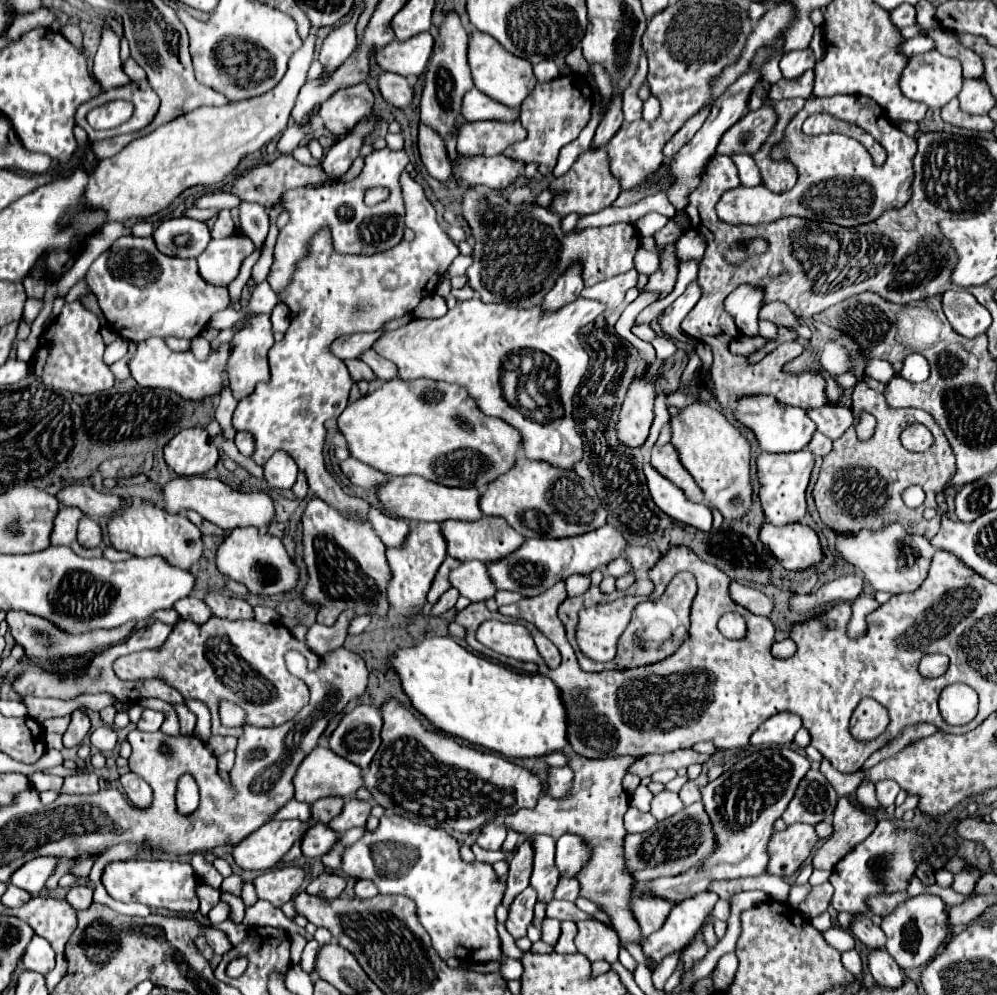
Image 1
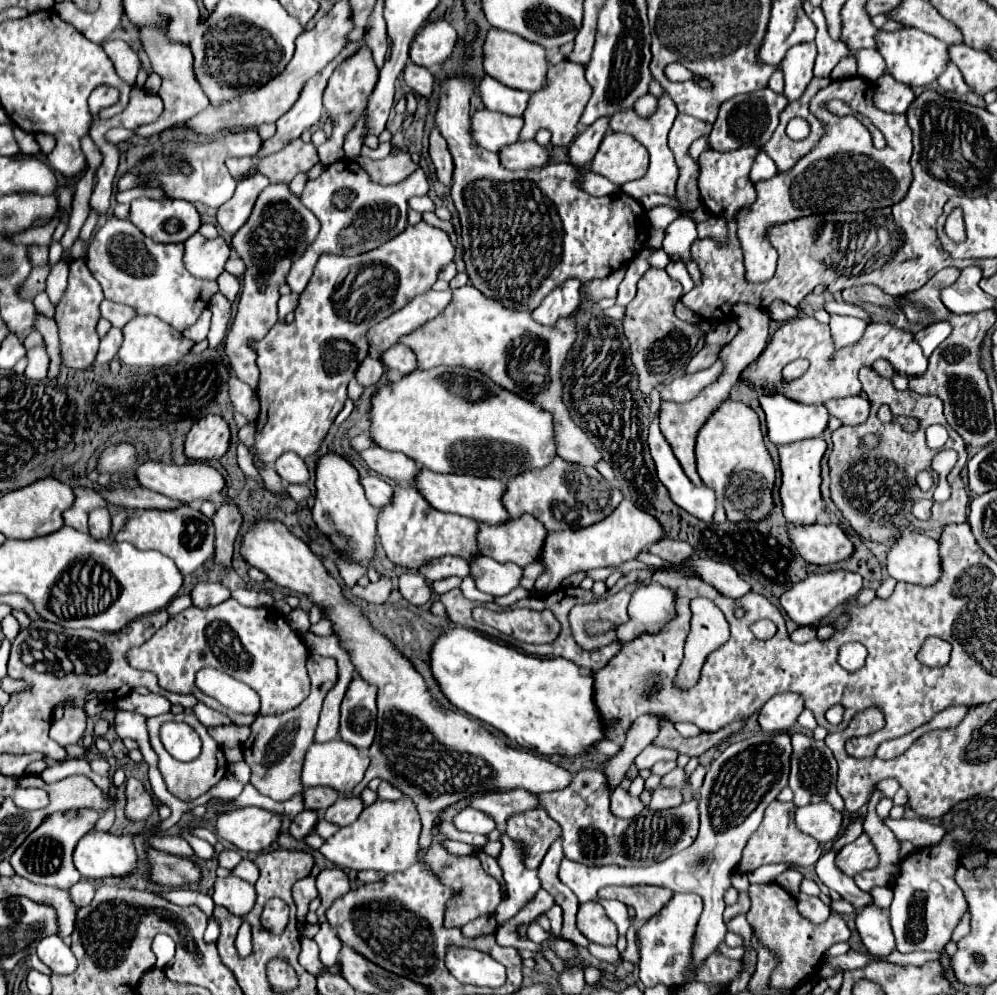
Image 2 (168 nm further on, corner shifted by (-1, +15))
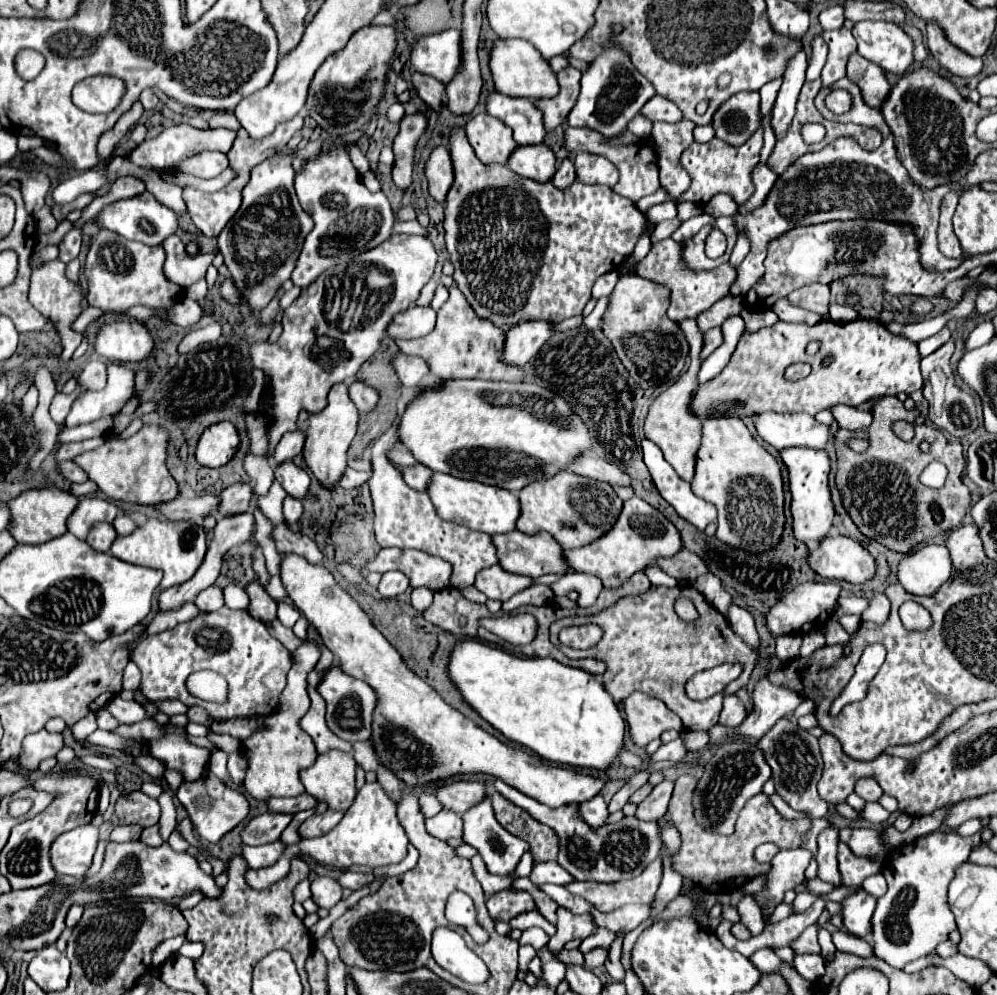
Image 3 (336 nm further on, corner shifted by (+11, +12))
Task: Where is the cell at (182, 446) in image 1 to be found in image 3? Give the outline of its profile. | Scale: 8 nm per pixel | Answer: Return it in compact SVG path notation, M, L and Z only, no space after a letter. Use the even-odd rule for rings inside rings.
M215 423L203 431L197 443L197 461L203 467L227 465L239 449L239 431L233 423Z

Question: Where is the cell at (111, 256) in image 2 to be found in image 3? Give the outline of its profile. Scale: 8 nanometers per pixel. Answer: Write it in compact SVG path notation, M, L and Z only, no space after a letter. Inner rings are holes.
M101 229L89 247L85 263L85 273L89 279L89 305L103 311L125 311L135 305L145 305L153 309L171 307L179 299L183 289L165 279L163 263L165 251L161 245L149 247Z

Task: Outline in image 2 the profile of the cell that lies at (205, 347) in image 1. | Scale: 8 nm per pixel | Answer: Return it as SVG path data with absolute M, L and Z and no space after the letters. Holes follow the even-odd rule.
M237 441L237 462L239 462L239 468L247 474L247 476L251 476L253 480L259 480L261 482L261 476L259 476L259 472L257 472L257 468L253 466L253 460L255 460L255 456L253 456L253 452L243 444L243 442Z

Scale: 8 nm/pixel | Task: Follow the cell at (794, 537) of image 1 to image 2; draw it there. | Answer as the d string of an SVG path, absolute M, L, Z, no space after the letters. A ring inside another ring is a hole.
M793 524L787 528L787 536L791 536L799 556L811 564L833 564L853 552L849 536L835 524Z

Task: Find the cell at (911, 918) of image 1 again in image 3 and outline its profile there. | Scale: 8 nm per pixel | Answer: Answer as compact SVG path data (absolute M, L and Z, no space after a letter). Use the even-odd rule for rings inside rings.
M935 831L921 837L917 843L897 847L887 855L881 873L885 875L889 889L877 899L871 919L871 943L877 957L903 969L907 963L931 955L935 947L947 939L955 929L955 919L947 905L947 887L955 877L955 867L969 859L971 847L979 841L979 835L959 837L955 831Z

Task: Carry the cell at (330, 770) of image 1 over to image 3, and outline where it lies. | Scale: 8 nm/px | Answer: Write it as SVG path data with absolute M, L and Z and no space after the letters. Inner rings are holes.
M329 751L317 757L315 765L301 771L301 783L317 801L325 801L333 811L347 811L357 795L355 759L343 751Z

